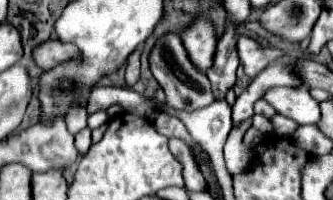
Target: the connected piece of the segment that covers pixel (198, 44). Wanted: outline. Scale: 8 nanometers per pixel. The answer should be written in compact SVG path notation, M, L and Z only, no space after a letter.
M200 21L194 23L192 27L188 27L182 33L182 43L186 47L186 51L190 53L190 59L194 61L194 65L198 65L198 69L206 71L212 65L212 57L214 57L214 45L216 45L216 33L214 27L208 21Z

